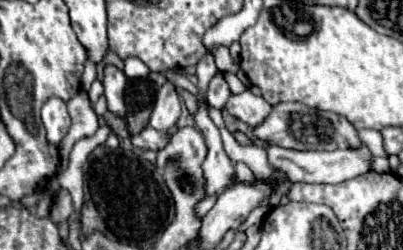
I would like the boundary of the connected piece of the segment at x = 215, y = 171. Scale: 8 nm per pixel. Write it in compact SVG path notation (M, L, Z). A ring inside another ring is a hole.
M200 104L200 110L194 116L198 130L204 134L206 146L208 146L208 156L202 164L204 168L204 176L206 176L206 196L210 194L220 194L226 188L230 188L234 184L232 176L234 176L234 164L232 160L226 156L222 140L220 140L220 132L216 128L216 124L210 120L210 116L206 114L206 106Z

